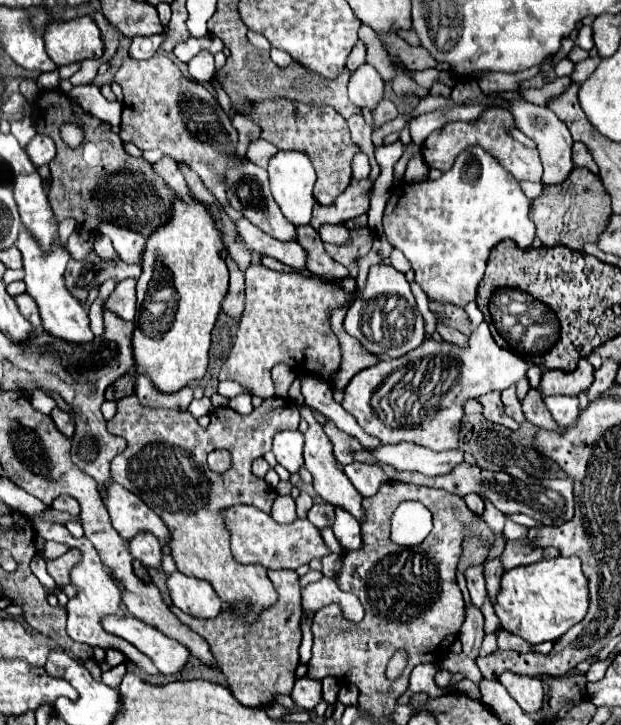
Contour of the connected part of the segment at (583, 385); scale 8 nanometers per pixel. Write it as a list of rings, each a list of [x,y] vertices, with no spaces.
[[[581,360],[573,372],[561,372],[561,370],[545,370],[539,390],[543,396],[553,394],[567,394],[577,396],[579,392],[585,392],[593,382],[593,366],[587,360]]]

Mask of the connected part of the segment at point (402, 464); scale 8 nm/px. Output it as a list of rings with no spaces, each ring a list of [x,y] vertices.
[[[399,442],[399,444],[381,444],[379,448],[369,450],[369,454],[395,470],[415,470],[425,476],[437,476],[449,472],[453,466],[463,462],[461,450],[445,450],[433,452],[429,448],[421,448],[417,444]]]

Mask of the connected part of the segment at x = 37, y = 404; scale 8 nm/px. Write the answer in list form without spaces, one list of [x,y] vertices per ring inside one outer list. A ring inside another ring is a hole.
[[[41,390],[31,392],[31,394],[29,394],[29,400],[31,400],[33,408],[37,408],[37,410],[39,410],[39,412],[43,412],[43,414],[49,414],[49,412],[51,412],[51,408],[53,408],[53,406],[57,406],[57,402],[55,402],[49,394],[45,394],[45,392],[41,392]]]

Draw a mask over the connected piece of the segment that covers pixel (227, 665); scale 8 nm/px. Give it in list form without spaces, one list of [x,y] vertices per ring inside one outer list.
[[[269,570],[269,580],[277,590],[277,602],[265,608],[255,622],[247,622],[249,604],[231,602],[215,618],[193,618],[177,608],[173,614],[193,632],[197,632],[211,648],[217,670],[227,678],[229,690],[237,702],[249,708],[267,708],[279,694],[289,694],[295,682],[295,668],[299,662],[301,644],[301,594],[295,572]]]

